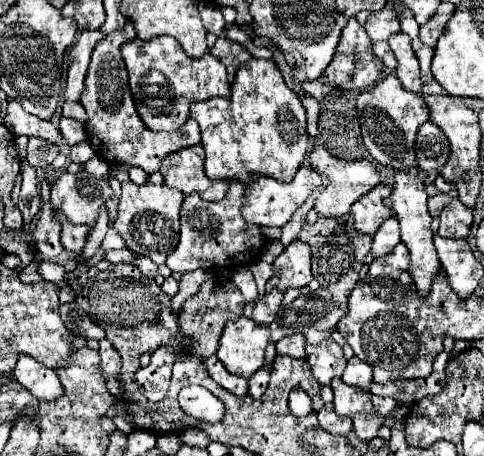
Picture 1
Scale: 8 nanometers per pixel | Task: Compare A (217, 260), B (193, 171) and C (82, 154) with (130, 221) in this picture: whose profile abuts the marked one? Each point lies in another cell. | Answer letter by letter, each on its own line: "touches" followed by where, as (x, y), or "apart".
A: touches (178, 230)
B: touches (175, 188)
C: apart

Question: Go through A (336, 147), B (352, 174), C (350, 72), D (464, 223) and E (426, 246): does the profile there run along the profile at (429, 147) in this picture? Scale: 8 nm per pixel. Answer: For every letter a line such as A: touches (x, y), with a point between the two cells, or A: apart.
A: touches (415, 141)
B: apart
C: apart
D: apart
E: touches (425, 173)

